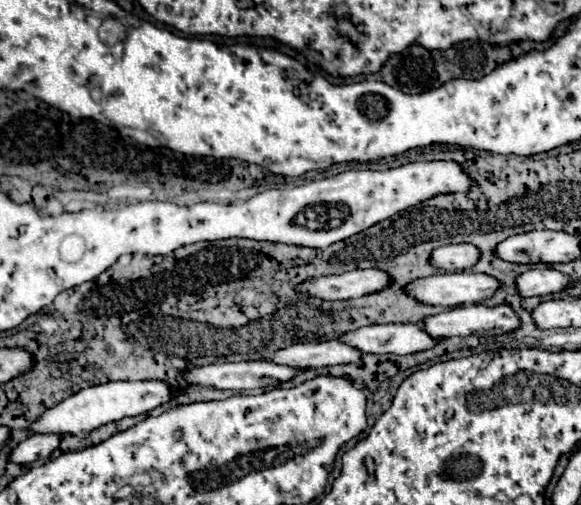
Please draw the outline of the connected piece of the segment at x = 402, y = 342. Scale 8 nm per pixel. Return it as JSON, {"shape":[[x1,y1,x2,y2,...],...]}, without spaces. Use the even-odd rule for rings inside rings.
{"shape":[[404,323,404,325,376,325,376,327,360,327,360,331,348,331,348,335,340,335,342,343,348,343,362,353,396,353,408,355,416,351,430,349,438,343,422,331,420,325]]}

